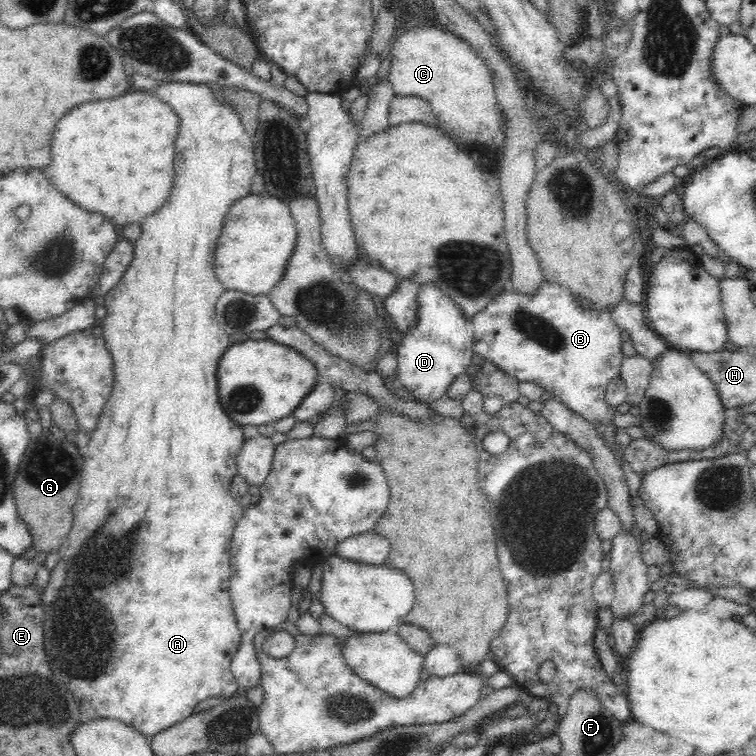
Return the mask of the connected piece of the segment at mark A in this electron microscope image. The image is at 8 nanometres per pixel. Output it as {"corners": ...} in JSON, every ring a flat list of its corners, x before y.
{"corners":[[159,81,152,92,167,104,179,118,174,154,174,182,164,204,141,223,142,234,132,244,134,258,124,276,105,296,106,315,103,318,103,336,112,353,115,365,114,390,104,404,98,428,90,432,90,440,83,450,79,496,74,502,73,526,59,548,59,560,51,570,49,581,42,591,44,605,44,646,53,678,65,684,74,695,83,717,120,720,146,737,178,724,194,713,194,708,216,696,232,697,241,692,231,671,232,658,237,654,242,637,228,588,230,586,231,540,236,523,243,516,240,501,232,495,232,477,237,472,237,454,245,442,242,426,234,422,220,406,217,397,216,370,221,354,232,340,220,328,216,317,216,304,225,292,215,274,215,251,222,233,228,209,240,198,248,196,252,180,258,176,253,153,252,136,246,132,240,115,227,102,220,102,208,84,193,82]]}

